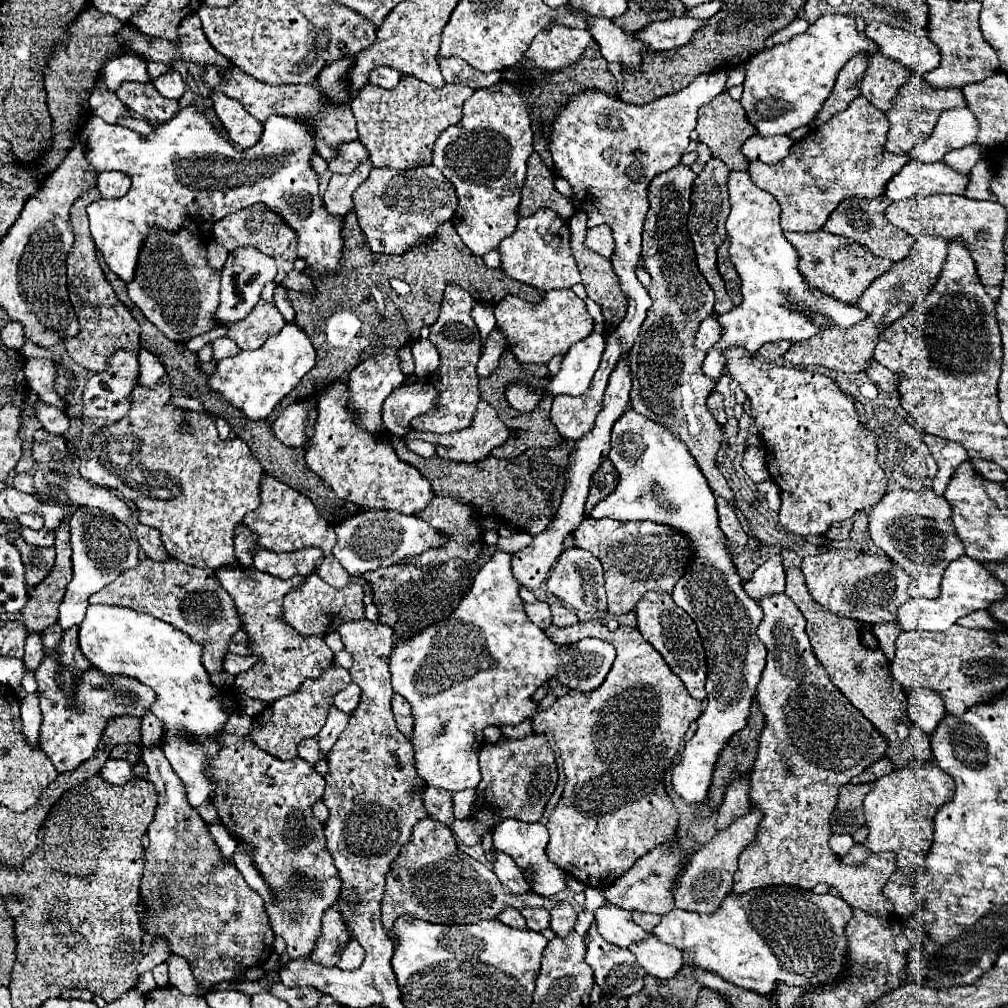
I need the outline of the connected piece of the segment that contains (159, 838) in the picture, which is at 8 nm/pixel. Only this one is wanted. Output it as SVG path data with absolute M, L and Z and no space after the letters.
M142 749L142 759L148 767L148 779L158 791L158 807L154 821L148 827L150 845L144 849L144 873L140 881L140 901L144 905L142 923L146 933L158 933L168 941L168 949L188 961L198 985L206 991L208 987L222 981L238 981L246 969L264 965L272 955L274 933L270 929L262 897L248 887L244 877L238 873L234 863L226 865L218 857L210 833L206 833L206 823L186 801L182 779L174 773L172 765L164 757L162 749Z

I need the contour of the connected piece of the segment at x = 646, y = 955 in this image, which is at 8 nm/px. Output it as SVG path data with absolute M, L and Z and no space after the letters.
M652 935L648 941L642 941L630 949L638 963L646 969L648 975L656 979L672 979L684 965L684 953L672 945L664 945Z

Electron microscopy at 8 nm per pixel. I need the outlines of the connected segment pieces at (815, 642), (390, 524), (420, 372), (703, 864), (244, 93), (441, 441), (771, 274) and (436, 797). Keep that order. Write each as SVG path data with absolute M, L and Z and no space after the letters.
M800 567L786 569L786 591L784 591L802 611L806 617L806 633L810 637L812 651L816 659L826 669L830 681L848 697L848 701L878 729L878 733L888 741L886 757L898 767L908 767L910 763L916 765L930 765L932 763L932 749L928 735L920 731L906 713L906 691L900 685L894 685L890 681L890 663L886 661L882 651L868 649L862 645L860 629L862 621L856 619L844 619L822 605L818 605L806 589L804 575Z
M358 513L338 525L336 537L338 543L334 545L334 557L352 577L358 577L366 571L374 571L378 567L404 563L406 557L416 557L428 549L442 547L448 541L444 533L436 531L424 519L402 513Z
M418 339L412 343L412 355L416 361L416 371L414 375L424 379L430 373L434 373L440 365L440 355L436 351L436 347L428 341L428 339Z
M750 809L746 817L740 817L734 821L726 831L716 833L710 841L706 841L688 861L688 867L684 875L678 881L678 887L674 891L674 905L682 911L696 911L696 913L714 913L722 899L732 891L732 875L738 869L738 857L744 851L744 847L754 839L754 833L758 829L758 809Z
M230 67L230 73L222 77L218 69L204 69L204 83L212 91L222 91L230 99L236 99L252 117L256 117L260 123L264 123L270 115L284 115L284 117L298 117L306 121L306 125L312 127L314 143L318 149L318 155L324 159L332 159L336 155L336 149L340 143L358 139L356 133L356 119L350 111L350 105L332 105L328 103L326 95L314 89L312 85L266 85L260 81L254 81L252 77L246 77L238 67Z
M480 401L478 407L476 407L476 413L474 413L474 419L472 423L466 427L466 429L460 429L460 431L454 431L454 433L446 433L446 435L438 435L438 433L424 433L424 431L410 431L408 433L410 439L422 439L422 441L428 441L436 447L436 455L442 457L442 459L450 459L450 461L466 461L466 463L472 463L472 461L478 461L478 459L484 459L488 457L488 453L502 445L506 439L508 439L508 429L506 425L500 421L496 409L486 403L486 401Z
M732 171L728 179L728 193L730 193L730 215L726 221L726 233L730 237L730 257L732 263L742 279L742 295L744 301L736 309L730 309L724 315L718 315L718 323L722 325L720 341L706 353L702 363L704 375L718 381L726 369L726 357L722 355L724 349L742 347L748 353L758 353L764 343L788 339L792 343L810 339L818 333L818 327L810 323L808 313L818 311L830 317L830 323L838 327L856 325L866 313L850 307L848 303L834 301L830 297L822 297L816 289L804 283L804 277L798 273L798 255L794 247L782 237L780 217L778 217L778 201L770 197L766 191L758 189L750 181L750 173Z
M428 787L422 797L428 817L434 821L440 821L444 825L450 825L450 821L454 821L454 815L450 813L450 797L452 797L452 793Z

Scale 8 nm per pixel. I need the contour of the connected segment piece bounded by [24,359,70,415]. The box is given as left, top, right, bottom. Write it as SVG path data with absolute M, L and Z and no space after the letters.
M28 359L24 365L24 375L26 375L26 383L30 385L30 389L34 389L38 393L40 401L54 405L56 409L70 415L62 397L58 397L58 393L56 393L58 369L50 359Z

